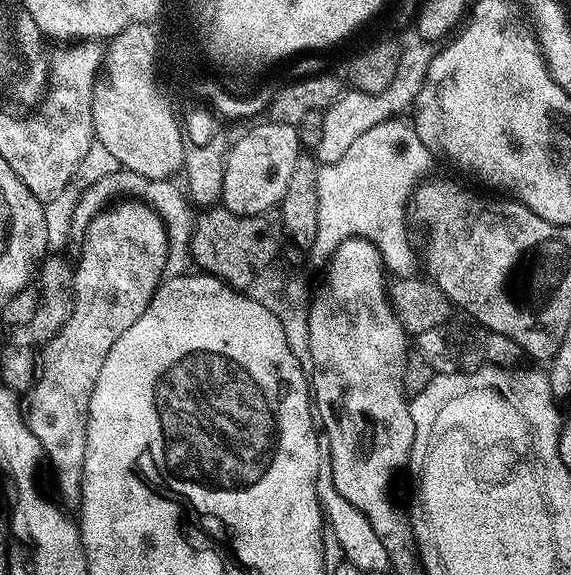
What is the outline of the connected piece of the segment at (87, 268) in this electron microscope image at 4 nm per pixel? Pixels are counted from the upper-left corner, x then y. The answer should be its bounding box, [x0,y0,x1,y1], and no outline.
[25,200,169,504]

